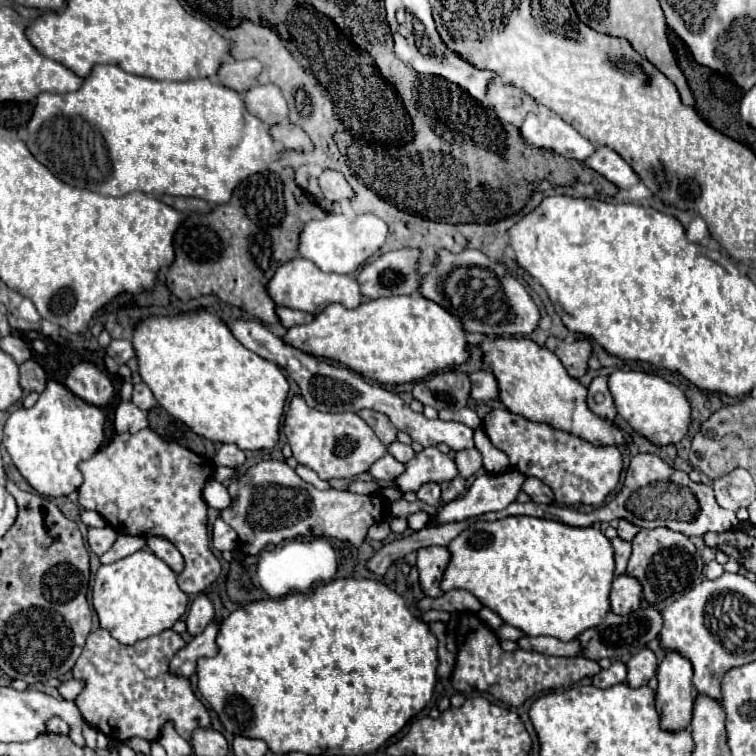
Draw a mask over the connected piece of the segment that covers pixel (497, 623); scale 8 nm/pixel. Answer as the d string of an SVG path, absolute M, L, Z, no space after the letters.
M483 607L477 614L494 631L502 625L502 619L489 608Z

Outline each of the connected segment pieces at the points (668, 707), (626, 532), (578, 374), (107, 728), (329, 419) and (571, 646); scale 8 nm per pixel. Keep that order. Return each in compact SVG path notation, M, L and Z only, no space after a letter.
M668 650L664 660L658 666L658 690L656 690L656 708L662 716L662 728L664 730L680 730L690 724L692 718L692 664L688 658L684 658L678 650Z
M620 520L620 524L618 524L618 536L620 538L624 538L624 540L632 540L636 534L638 534L638 526L634 526L632 522L628 522L628 520Z
M550 336L546 340L546 348L552 350L568 370L572 378L582 378L588 370L588 358L592 356L592 344L590 340L574 340L574 342L564 342L556 336Z
M104 628L90 632L80 658L72 668L72 676L84 680L84 688L74 700L84 720L92 728L102 730L108 738L120 742L130 738L154 742L168 722L174 724L184 740L190 740L192 732L198 728L210 728L208 708L196 698L190 680L170 672L172 656L184 646L186 642L174 630L164 630L162 634L132 646L116 642Z
M300 396L290 400L284 420L284 434L288 438L288 444L292 446L292 454L298 460L298 464L312 468L322 480L360 476L368 470L368 466L372 466L372 462L380 460L384 454L406 456L406 460L414 458L412 446L400 442L384 446L376 438L374 430L358 414L324 414L306 406L306 402Z
M524 636L518 640L522 650L534 650L534 652L542 652L548 656L578 656L580 650L580 640L570 640L570 642L562 642L558 638L552 636L538 636L538 638L530 638Z

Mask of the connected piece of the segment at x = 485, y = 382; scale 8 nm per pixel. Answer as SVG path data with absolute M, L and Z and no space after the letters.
M474 372L474 374L470 374L470 382L472 382L470 396L474 400L498 400L500 388L498 388L498 382L496 382L494 374Z

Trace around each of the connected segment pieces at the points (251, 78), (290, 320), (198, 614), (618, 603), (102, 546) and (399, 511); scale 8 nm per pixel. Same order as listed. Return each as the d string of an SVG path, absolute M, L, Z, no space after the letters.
M234 60L222 64L216 80L226 88L244 92L258 82L260 72L262 72L262 64L258 60Z
M286 306L276 308L276 312L278 312L278 318L284 324L284 328L292 328L296 324L306 324L306 322L310 322L314 318L314 314L308 314L308 312L302 312L302 310L294 310L294 308L286 308Z
M200 594L192 602L192 606L188 610L188 618L186 618L188 632L192 636L198 636L206 628L206 624L212 620L212 616L214 616L214 604L212 604L212 600L206 594Z
M630 574L616 576L612 582L612 592L610 592L612 612L630 614L640 606L640 602L642 602L640 582L636 582L636 578L632 578Z
M104 526L104 528L90 528L88 530L88 544L92 548L94 554L102 556L104 552L108 552L112 548L112 544L116 542L118 538L118 532L112 530L110 526Z
M404 498L396 500L396 502L390 506L390 510L392 510L392 514L394 514L396 518L400 518L400 516L408 516L408 514L413 514L414 512L418 512L420 510L428 512L429 515L433 515L434 512L436 512L436 508L432 508L432 506L424 504L420 500L416 500L411 503L406 502Z

